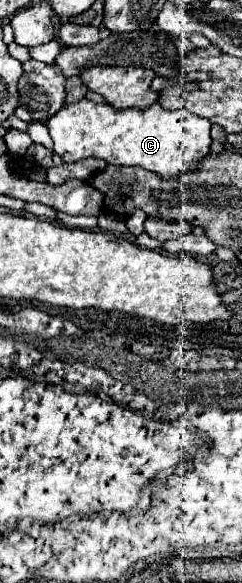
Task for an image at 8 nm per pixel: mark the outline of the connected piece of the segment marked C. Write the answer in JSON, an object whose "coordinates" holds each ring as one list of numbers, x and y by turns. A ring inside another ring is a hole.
{"coordinates":[[87,98,67,104,47,122,49,134,55,142,55,152,65,162,81,158,101,158,117,166,141,166,165,180,175,180,193,172,197,164,211,152,211,122,199,118,185,108,165,110,157,102,145,110,115,110,109,104,95,104]]}

